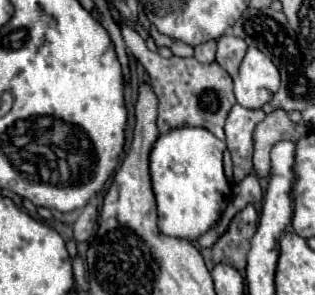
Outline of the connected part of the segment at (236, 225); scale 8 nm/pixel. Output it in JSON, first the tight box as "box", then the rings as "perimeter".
{"box":[201,204,257,270],"perimeter":[[[249,204],[241,212],[237,212],[217,242],[211,248],[201,248],[207,268],[211,270],[215,264],[229,264],[235,270],[245,270],[249,240],[257,230],[257,210]]]}

